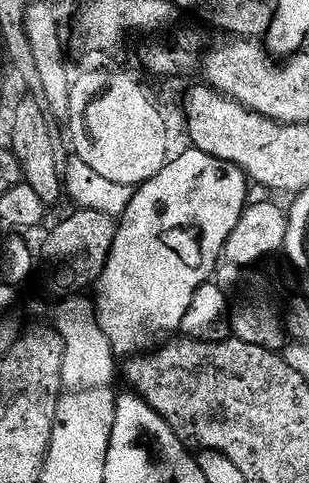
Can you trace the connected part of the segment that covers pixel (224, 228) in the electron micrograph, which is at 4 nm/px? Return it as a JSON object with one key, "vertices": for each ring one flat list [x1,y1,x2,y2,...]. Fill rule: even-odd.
{"vertices":[[187,147,176,161,175,158,168,160,167,166,156,177,136,188,132,202,118,218,105,271,101,271,93,286,97,323,120,358,154,351,168,340,169,335,182,330,185,311,189,311,193,295,212,280,225,243,249,204,247,185,249,178,241,167,205,155,200,149]]}

